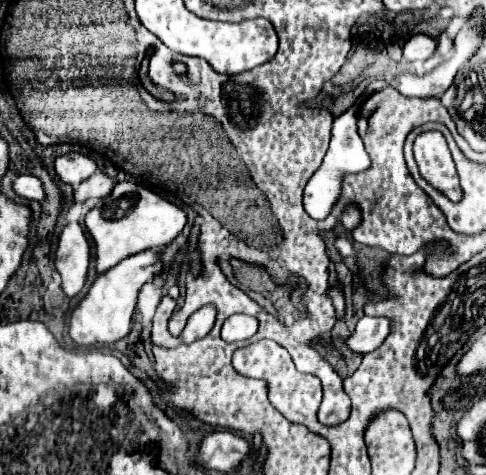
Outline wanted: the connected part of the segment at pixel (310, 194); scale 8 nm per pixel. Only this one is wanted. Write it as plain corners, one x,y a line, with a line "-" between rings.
350,108
348,112
344,112
342,116
338,116
334,120
334,128
332,128
332,140
330,140
330,148
328,154
322,162
322,166
314,172
314,176
308,180
306,190
304,190
304,210
316,218
316,220
324,220
330,214
332,204
338,200
340,196
340,180
342,174
346,172
362,172
370,168
370,158
364,150
362,138
358,136
358,126
356,126
356,110

